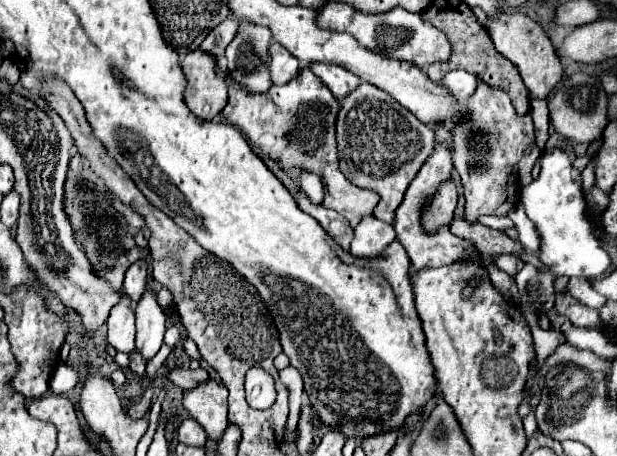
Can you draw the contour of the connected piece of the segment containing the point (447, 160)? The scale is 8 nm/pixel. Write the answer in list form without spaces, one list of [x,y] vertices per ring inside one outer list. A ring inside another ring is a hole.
[[[438,144],[434,154],[428,158],[426,166],[422,166],[422,170],[418,172],[418,176],[412,180],[412,184],[408,186],[402,204],[396,208],[396,216],[394,216],[394,230],[396,230],[396,238],[398,242],[404,246],[404,250],[410,256],[412,262],[412,270],[418,272],[422,268],[434,268],[434,266],[444,266],[444,264],[452,264],[456,260],[464,260],[464,258],[472,258],[472,254],[476,252],[476,246],[470,240],[462,240],[458,236],[454,236],[448,226],[442,226],[438,232],[430,234],[422,228],[420,216],[422,216],[422,208],[426,204],[430,204],[434,200],[434,194],[438,192],[440,184],[444,184],[450,178],[452,172],[452,154],[446,146]]]

